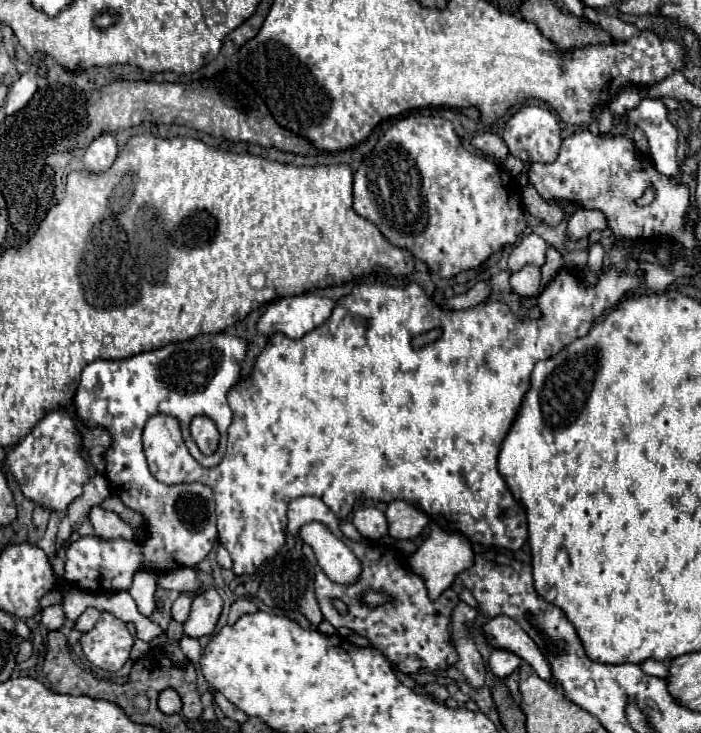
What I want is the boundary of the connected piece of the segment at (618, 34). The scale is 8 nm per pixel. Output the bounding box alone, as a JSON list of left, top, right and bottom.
[584,4,640,42]

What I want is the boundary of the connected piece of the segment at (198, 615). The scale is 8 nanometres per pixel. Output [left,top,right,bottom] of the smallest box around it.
[184,588,222,638]

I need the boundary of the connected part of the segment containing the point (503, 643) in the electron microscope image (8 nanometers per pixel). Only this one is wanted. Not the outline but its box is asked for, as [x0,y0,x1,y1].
[484,616,554,684]

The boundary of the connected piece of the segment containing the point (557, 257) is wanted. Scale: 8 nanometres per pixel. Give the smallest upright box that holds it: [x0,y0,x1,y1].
[542,248,564,288]

